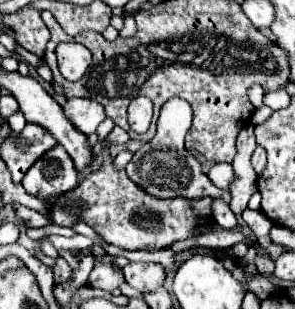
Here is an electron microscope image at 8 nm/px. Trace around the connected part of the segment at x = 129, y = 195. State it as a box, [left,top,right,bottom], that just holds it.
[47,159,211,251]

